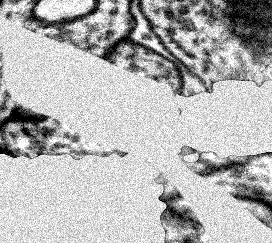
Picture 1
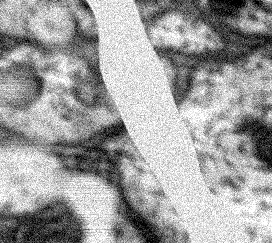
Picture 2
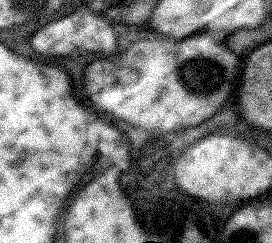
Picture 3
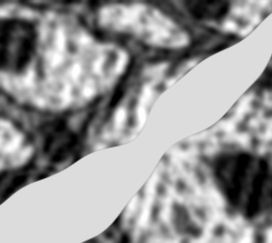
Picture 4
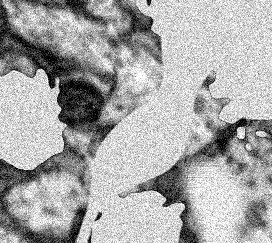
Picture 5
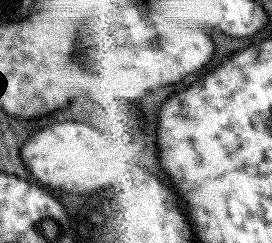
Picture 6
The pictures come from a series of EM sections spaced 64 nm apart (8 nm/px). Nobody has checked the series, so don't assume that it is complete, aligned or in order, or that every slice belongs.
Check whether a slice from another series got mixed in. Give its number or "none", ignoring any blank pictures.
1

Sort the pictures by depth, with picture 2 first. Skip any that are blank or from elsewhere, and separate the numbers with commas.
2, 3, 4, 5, 6

